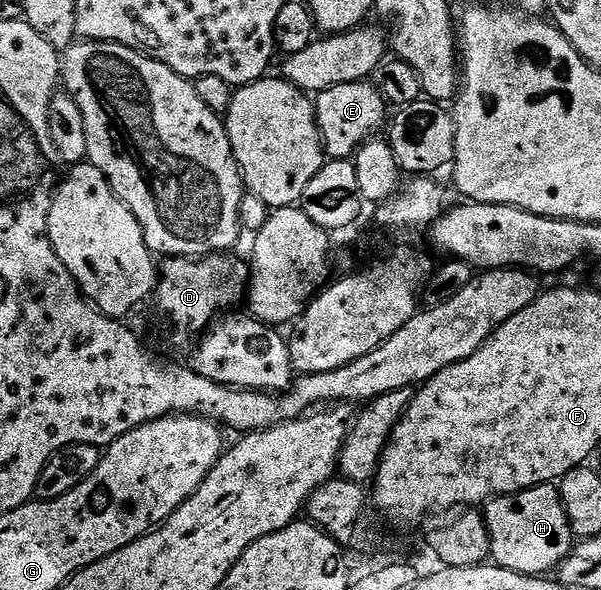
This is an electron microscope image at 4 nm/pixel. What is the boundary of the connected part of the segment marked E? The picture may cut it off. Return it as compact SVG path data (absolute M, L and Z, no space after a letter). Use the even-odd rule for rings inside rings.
M370 82L332 86L332 90L317 93L314 113L318 119L322 147L326 149L327 157L332 160L350 160L363 144L381 133L378 131L382 127L382 131L387 127L386 111L386 100Z

